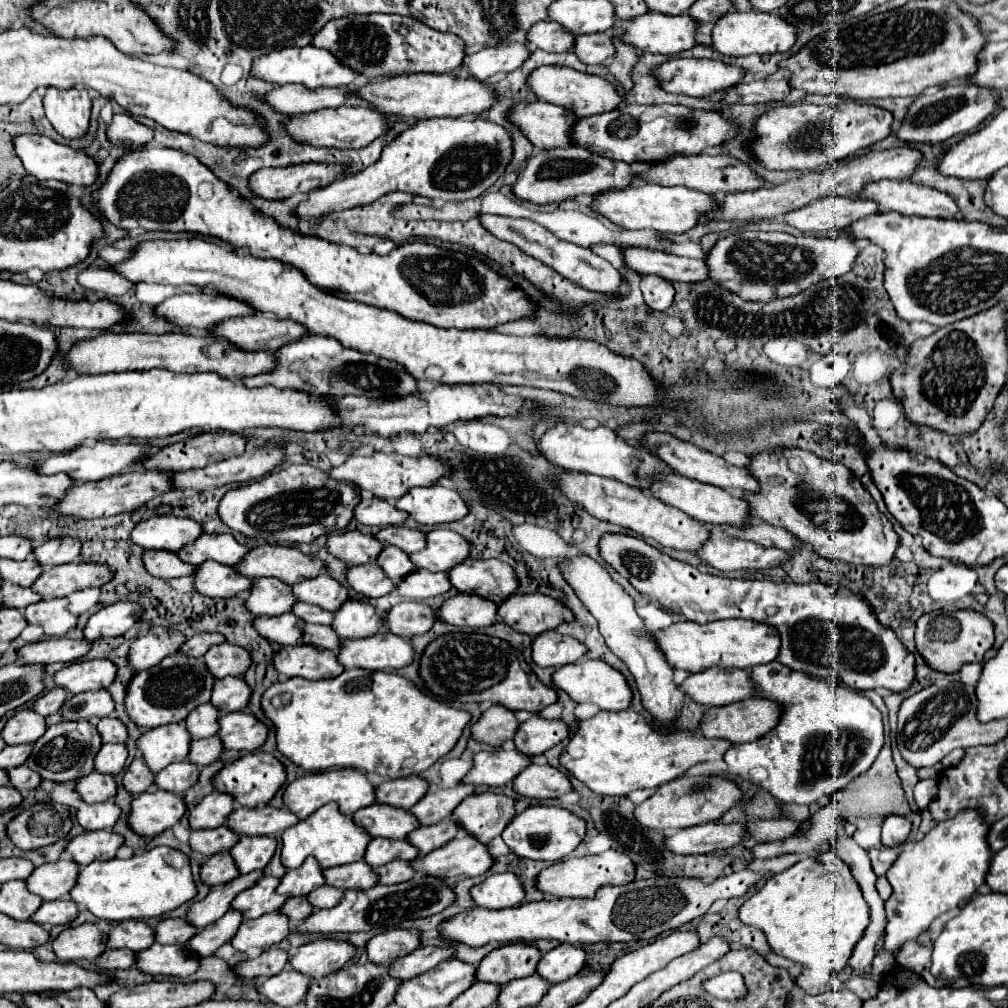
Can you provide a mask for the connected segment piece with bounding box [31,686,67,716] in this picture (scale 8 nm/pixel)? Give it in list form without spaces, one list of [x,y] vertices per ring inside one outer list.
[[[57,686],[57,688],[49,690],[47,694],[39,696],[39,698],[33,702],[31,710],[33,710],[33,712],[37,712],[37,714],[41,714],[41,716],[49,716],[49,714],[55,714],[55,712],[59,710],[61,702],[65,702],[65,698],[67,698],[65,690],[61,690],[61,688]]]

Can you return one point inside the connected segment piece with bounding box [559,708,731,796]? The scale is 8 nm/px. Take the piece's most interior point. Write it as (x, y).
(613, 753)

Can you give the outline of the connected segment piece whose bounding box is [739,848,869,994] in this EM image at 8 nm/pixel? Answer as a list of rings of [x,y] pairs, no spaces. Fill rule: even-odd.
[[[835,848],[813,858],[803,858],[791,868],[773,874],[739,908],[739,920],[765,932],[775,954],[801,962],[805,970],[797,976],[797,986],[807,994],[819,994],[831,988],[835,974],[851,958],[853,946],[869,924],[869,906]]]

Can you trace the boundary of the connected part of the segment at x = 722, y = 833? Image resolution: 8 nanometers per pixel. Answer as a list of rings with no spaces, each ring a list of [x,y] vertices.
[[[699,824],[691,828],[677,830],[673,836],[667,836],[663,846],[673,854],[709,854],[713,850],[725,850],[741,842],[745,836],[743,824]]]

